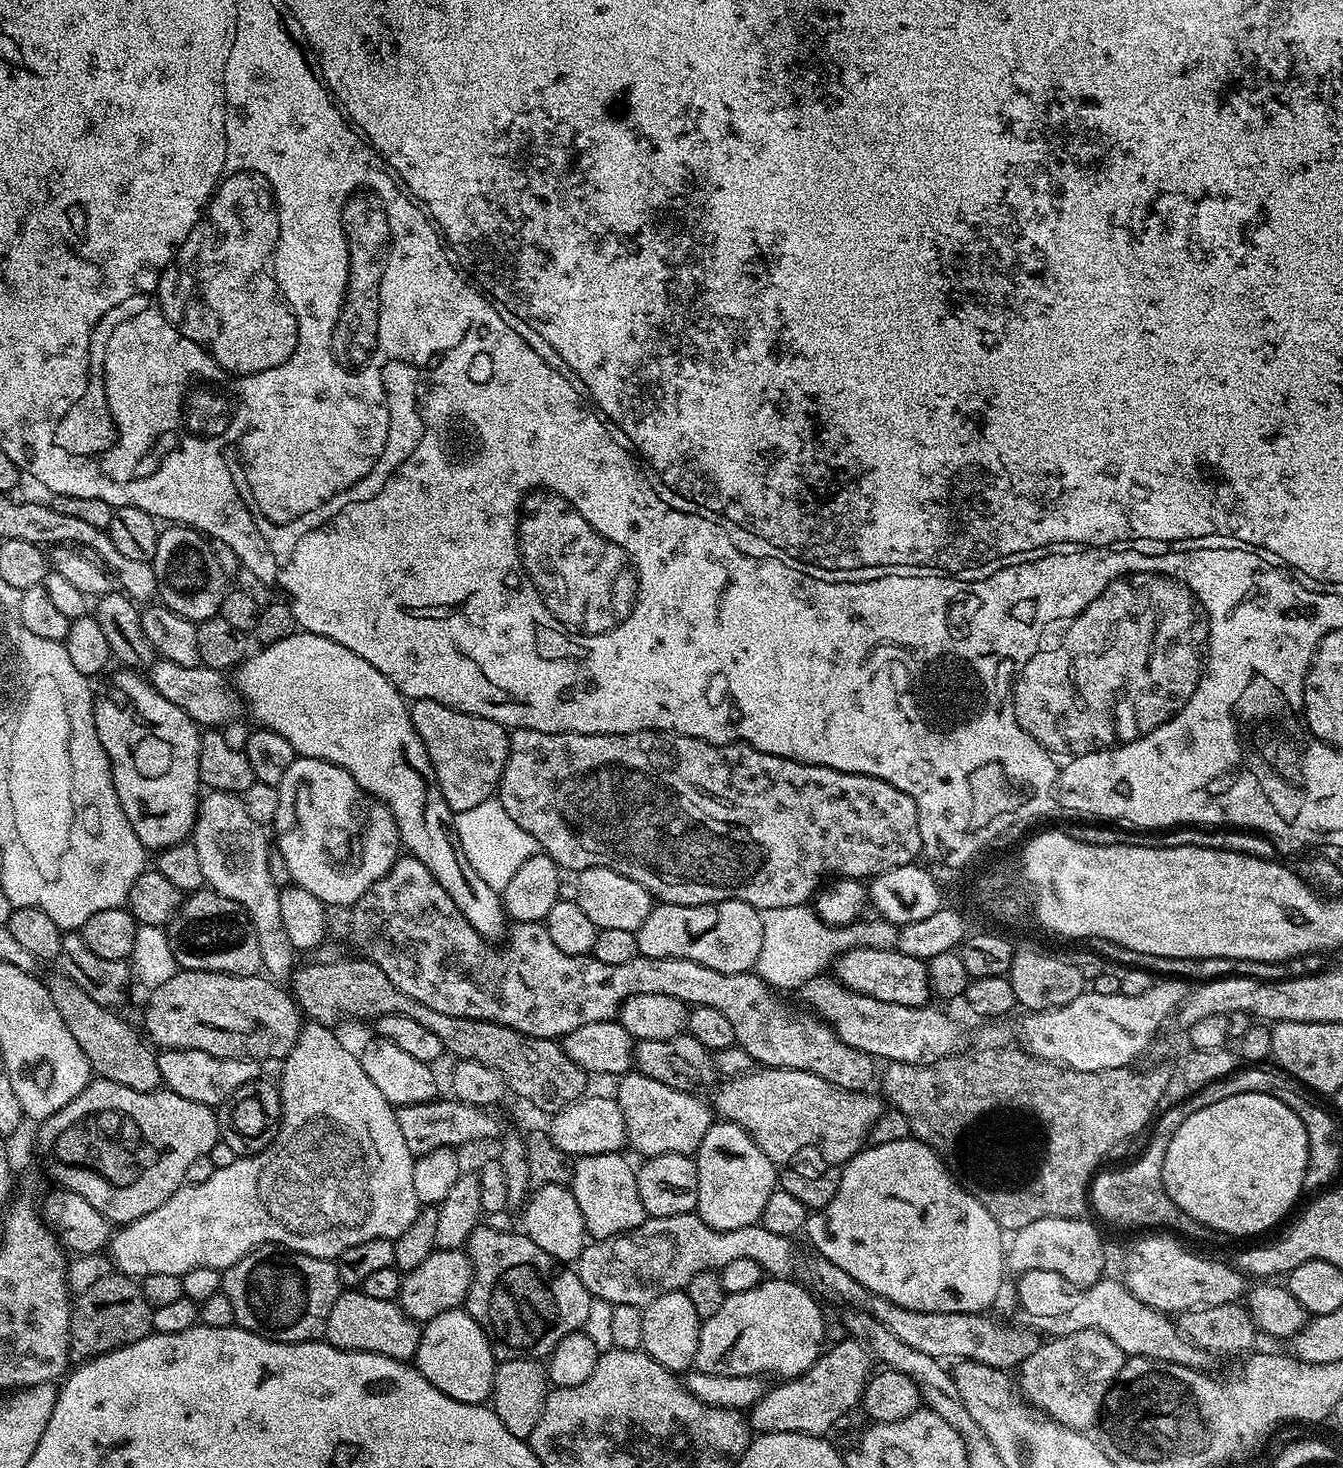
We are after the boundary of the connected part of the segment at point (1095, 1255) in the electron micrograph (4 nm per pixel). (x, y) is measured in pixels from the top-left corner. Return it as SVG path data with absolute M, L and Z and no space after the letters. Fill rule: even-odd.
M1038 1218L1038 1222L1030 1222L1030 1226L1022 1226L1015 1229L1013 1238L1006 1248L1006 1264L1009 1269L1014 1270L1013 1273L1019 1274L1022 1272L1029 1272L1030 1270L1050 1270L1054 1274L1058 1274L1062 1278L1066 1278L1066 1282L1078 1288L1089 1288L1091 1284L1096 1284L1105 1275L1104 1272L1104 1244L1100 1241L1100 1232L1092 1224L1087 1224L1087 1219L1081 1218L1078 1220L1067 1220L1066 1218Z

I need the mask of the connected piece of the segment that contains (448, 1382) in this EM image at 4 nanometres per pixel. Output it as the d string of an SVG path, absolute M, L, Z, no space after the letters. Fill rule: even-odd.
M452 1308L449 1312L438 1314L421 1327L418 1350L414 1357L414 1366L427 1378L442 1394L454 1398L458 1402L467 1404L484 1404L492 1395L492 1379L496 1373L498 1361L492 1354L492 1344L488 1336L474 1318L470 1318L467 1310Z

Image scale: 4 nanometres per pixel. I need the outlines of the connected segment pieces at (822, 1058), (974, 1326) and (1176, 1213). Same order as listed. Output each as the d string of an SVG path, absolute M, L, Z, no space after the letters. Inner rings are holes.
M404 854L395 860L391 870L351 905L350 912L352 936L364 951L361 952L363 959L374 962L374 966L378 966L378 970L382 970L382 974L386 974L386 978L390 978L390 982L402 990L402 994L422 1002L422 1006L430 1006L430 1010L438 1010L438 1014L489 1020L510 1026L527 1036L556 1040L578 1030L578 1026L616 1020L623 1004L638 994L670 994L670 998L678 998L689 1006L703 1006L719 1012L745 1004L748 1009L744 1016L748 1021L744 1028L742 1024L742 1036L748 1041L743 1047L753 1062L763 1064L765 1068L806 1070L847 1092L868 1092L878 1076L877 1061L873 1056L854 1046L846 1046L846 1042L842 1042L842 1038L838 1038L819 1019L803 1020L800 1016L792 1016L791 1010L776 997L779 995L772 985L756 975L755 971L726 974L686 958L650 958L641 955L625 962L623 966L606 966L606 962L598 962L590 954L571 956L558 950L558 946L550 942L547 927L540 922L513 923L507 937L508 948L499 952L496 946L476 933L470 922L466 922L458 906L454 906L450 894L436 884L430 870L426 870L416 856Z
M820 1262L816 1268L816 1280L824 1287L836 1292L840 1300L852 1302L857 1309L869 1312L875 1320L882 1322L897 1338L902 1338L906 1346L920 1350L922 1354L930 1354L937 1358L952 1356L959 1360L982 1362L983 1365L994 1366L1005 1370L1018 1368L1030 1354L1034 1354L1042 1343L1040 1337L1024 1328L1000 1324L987 1315L966 1312L915 1312L906 1310L897 1304L891 1304L886 1298L874 1296L862 1285L854 1282L846 1270L827 1262Z
M1244 1066L1239 1070L1229 1073L1221 1080L1210 1082L1205 1088L1198 1090L1188 1099L1172 1107L1165 1107L1155 1117L1154 1127L1151 1129L1152 1137L1144 1148L1144 1153L1133 1164L1125 1168L1112 1168L1096 1173L1091 1187L1096 1190L1096 1203L1090 1206L1093 1213L1097 1213L1108 1224L1116 1228L1144 1228L1140 1230L1167 1230L1172 1234L1180 1232L1201 1231L1202 1226L1190 1214L1183 1212L1170 1198L1170 1194L1164 1189L1162 1170L1164 1159L1170 1138L1174 1138L1174 1130L1194 1114L1194 1110L1202 1110L1202 1106L1210 1106L1222 1098L1230 1098L1234 1094L1252 1092L1265 1089L1266 1074L1262 1068L1256 1066ZM1112 1168L1112 1169L1111 1169ZM1109 1170L1109 1172L1107 1172Z

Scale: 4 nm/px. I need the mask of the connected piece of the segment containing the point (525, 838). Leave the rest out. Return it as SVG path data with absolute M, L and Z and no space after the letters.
M496 798L482 802L471 810L455 813L454 831L458 834L462 854L466 854L466 862L474 866L474 874L478 874L478 878L482 878L486 886L497 890L502 890L506 882L514 878L522 862L526 862L538 852L534 837L522 830L522 826L518 826L518 822L510 818L510 814L506 814L506 810Z

